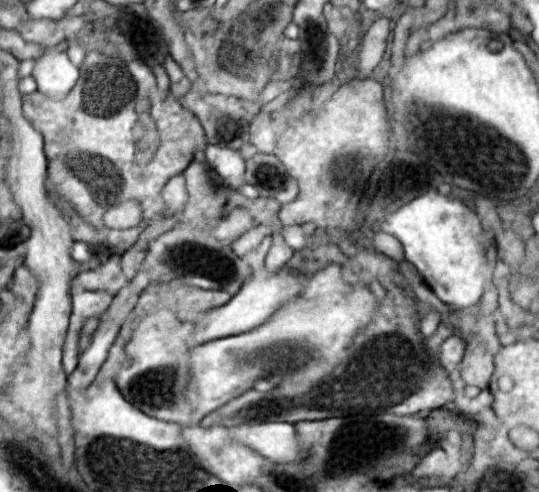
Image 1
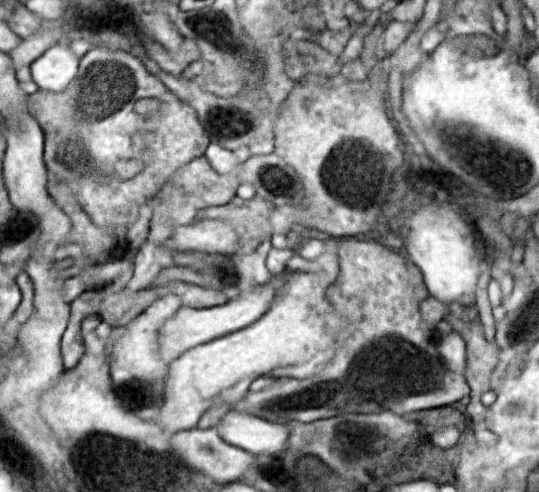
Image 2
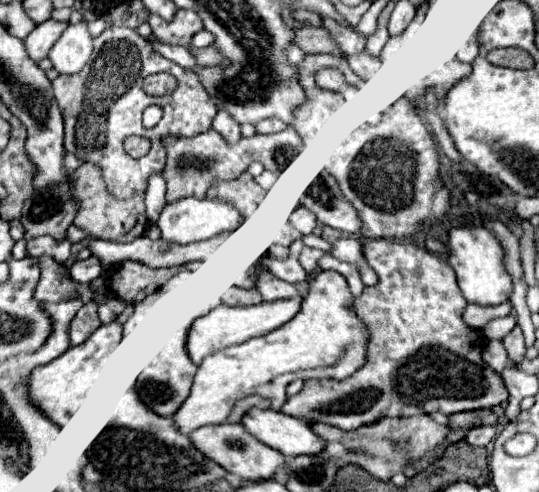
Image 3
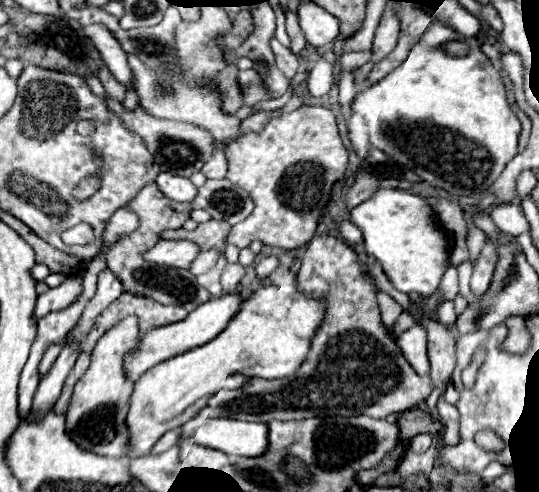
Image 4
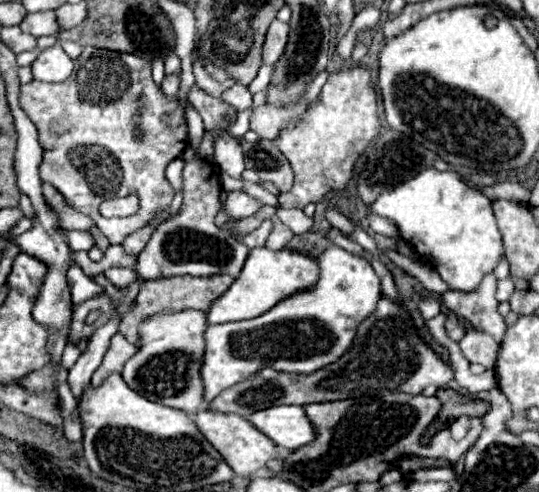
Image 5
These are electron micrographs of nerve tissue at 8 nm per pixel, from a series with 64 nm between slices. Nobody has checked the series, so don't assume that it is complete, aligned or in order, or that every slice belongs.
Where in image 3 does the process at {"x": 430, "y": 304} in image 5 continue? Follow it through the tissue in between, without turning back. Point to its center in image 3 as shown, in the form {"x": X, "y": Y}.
{"x": 476, "y": 317}

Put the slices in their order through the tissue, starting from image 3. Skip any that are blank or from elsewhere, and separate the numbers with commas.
3, 2, 4, 1, 5

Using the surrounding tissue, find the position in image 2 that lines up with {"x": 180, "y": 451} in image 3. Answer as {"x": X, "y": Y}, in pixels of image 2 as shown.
{"x": 157, "y": 459}

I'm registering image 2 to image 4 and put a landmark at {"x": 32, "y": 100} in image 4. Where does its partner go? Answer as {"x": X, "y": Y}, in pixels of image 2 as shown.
{"x": 93, "y": 81}

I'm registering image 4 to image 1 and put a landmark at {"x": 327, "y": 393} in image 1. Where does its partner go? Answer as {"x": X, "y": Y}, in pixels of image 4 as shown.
{"x": 301, "y": 393}

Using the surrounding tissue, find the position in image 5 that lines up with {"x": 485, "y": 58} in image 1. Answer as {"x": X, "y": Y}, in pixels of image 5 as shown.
{"x": 479, "y": 36}

